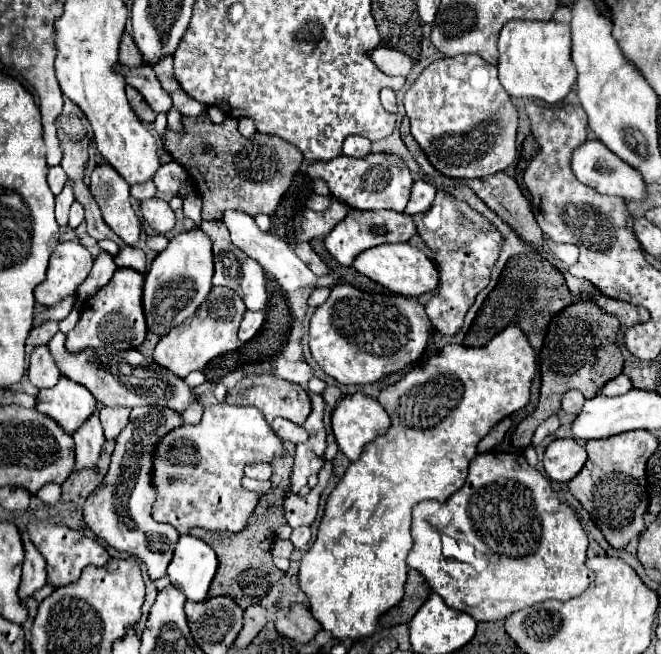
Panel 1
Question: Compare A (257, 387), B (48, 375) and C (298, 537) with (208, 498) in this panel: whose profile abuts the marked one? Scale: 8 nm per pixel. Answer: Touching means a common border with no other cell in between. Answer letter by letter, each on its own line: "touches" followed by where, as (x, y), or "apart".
A: touches (250, 406)
B: apart
C: apart

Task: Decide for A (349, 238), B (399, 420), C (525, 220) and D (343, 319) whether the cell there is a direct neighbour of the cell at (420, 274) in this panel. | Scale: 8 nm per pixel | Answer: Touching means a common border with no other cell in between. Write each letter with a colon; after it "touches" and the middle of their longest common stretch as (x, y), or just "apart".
A: touches (377, 245)
B: apart
C: apart
D: touches (399, 294)

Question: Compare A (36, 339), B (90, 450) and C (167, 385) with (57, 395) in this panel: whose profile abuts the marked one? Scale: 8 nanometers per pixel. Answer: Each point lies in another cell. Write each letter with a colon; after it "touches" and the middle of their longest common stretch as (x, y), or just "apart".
A: apart
B: touches (86, 419)
C: touches (81, 385)

